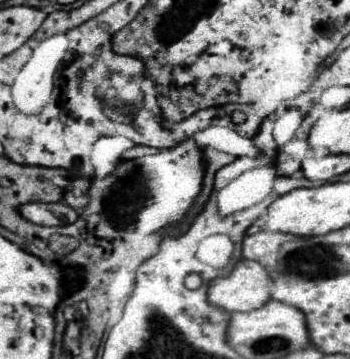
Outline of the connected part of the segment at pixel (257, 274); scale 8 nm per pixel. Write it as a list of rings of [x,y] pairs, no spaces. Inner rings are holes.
[[[241,260],[229,276],[209,284],[209,302],[227,312],[257,310],[269,300],[267,268],[255,260]]]

